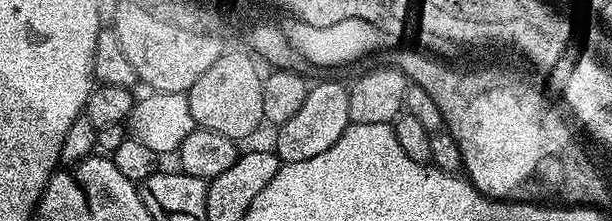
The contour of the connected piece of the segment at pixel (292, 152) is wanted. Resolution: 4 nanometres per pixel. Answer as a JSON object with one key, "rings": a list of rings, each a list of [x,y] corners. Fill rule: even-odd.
{"rings":[[[315,82],[308,97],[304,97],[304,105],[300,105],[300,110],[287,123],[277,128],[278,140],[272,144],[272,150],[279,160],[282,163],[308,161],[308,157],[317,157],[319,153],[324,153],[324,149],[332,149],[332,145],[340,141],[344,129],[351,124],[348,113],[349,96],[349,90],[338,83]]]}

